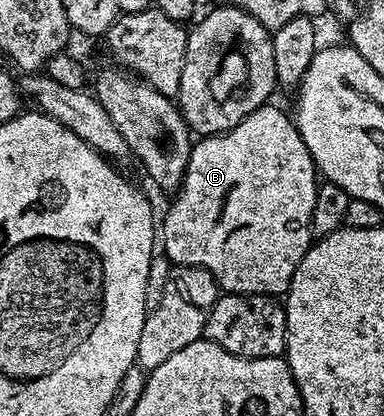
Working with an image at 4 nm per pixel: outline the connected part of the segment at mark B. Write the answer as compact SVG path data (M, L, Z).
M264 105L257 108L257 110L245 116L235 128L231 128L227 132L221 132L219 135L200 138L192 146L183 183L174 192L173 198L175 200L172 201L167 216L161 219L162 254L166 255L172 264L181 267L204 267L214 277L220 288L232 295L286 296L289 285L293 281L293 273L297 273L297 265L301 265L301 257L305 257L305 253L311 248L313 242L311 218L313 217L313 205L317 188L315 162L301 137L301 133L295 128L294 118L288 112L286 115L281 108L271 106Z

